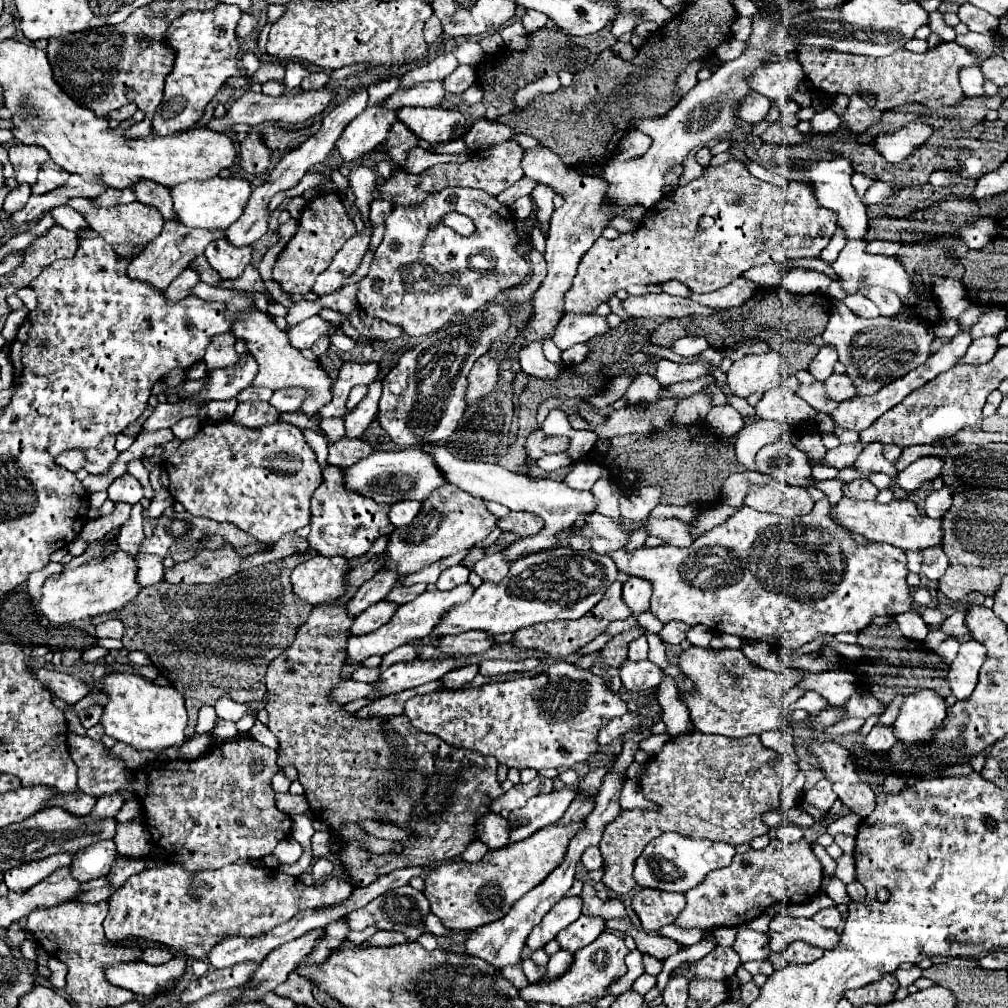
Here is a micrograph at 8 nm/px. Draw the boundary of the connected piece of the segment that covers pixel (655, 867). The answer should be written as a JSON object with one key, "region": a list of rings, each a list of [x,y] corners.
{"region":[[[665,832],[663,836],[651,840],[641,856],[635,860],[633,878],[637,886],[641,888],[657,888],[667,892],[685,892],[693,886],[697,886],[711,870],[725,868],[731,864],[731,858],[735,856],[735,848],[723,842],[711,842],[711,840],[693,840],[685,838],[681,834]]]}

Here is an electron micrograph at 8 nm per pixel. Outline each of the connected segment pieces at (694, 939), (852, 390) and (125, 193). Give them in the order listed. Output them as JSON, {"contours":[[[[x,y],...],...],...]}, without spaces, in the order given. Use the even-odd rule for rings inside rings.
{"contours":[[[[665,926],[665,928],[661,928],[659,930],[659,934],[661,936],[669,936],[669,938],[673,938],[673,940],[677,940],[677,942],[681,942],[683,946],[691,946],[691,944],[697,944],[697,942],[701,942],[701,938],[703,938],[703,930],[699,930],[699,928],[693,928],[693,930],[685,930],[685,928],[677,928],[677,926]]],[[[833,374],[825,380],[825,388],[827,388],[827,394],[829,398],[837,400],[837,402],[843,402],[847,398],[853,398],[857,394],[857,388],[855,384],[851,382],[851,378],[847,374]]],[[[109,188],[107,192],[103,192],[101,196],[93,198],[99,206],[115,206],[115,204],[125,204],[125,202],[135,202],[135,194],[133,190],[125,188],[125,190],[115,190],[115,188]]]]}

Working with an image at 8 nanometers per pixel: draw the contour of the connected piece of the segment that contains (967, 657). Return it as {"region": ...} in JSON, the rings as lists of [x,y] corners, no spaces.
{"region":[[[967,640],[961,644],[959,654],[953,660],[953,664],[949,666],[949,674],[947,674],[953,696],[957,700],[965,700],[973,694],[973,690],[977,686],[977,674],[979,674],[979,668],[983,664],[983,658],[985,658],[983,644],[979,644],[975,640]]]}

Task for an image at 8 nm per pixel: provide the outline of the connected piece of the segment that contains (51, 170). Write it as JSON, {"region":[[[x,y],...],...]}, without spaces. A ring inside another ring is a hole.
{"region":[[[53,160],[45,162],[45,166],[41,166],[41,174],[33,186],[33,194],[35,196],[41,196],[41,194],[47,194],[59,186],[63,186],[69,178],[69,172],[67,170],[61,170],[61,166],[57,166]]]}

